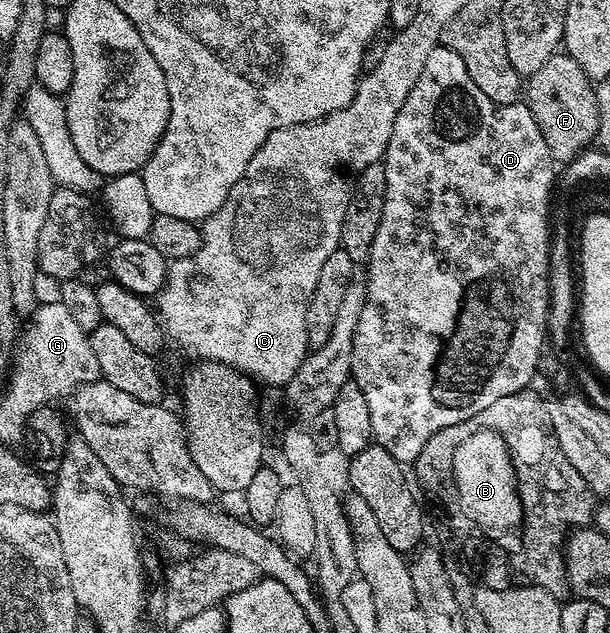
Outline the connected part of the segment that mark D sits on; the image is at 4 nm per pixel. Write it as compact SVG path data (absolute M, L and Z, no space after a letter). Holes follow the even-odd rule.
M440 45L440 46L437 46L437 47L435 47L435 48L434 48L434 49L433 49L433 53L429 53L429 57L428 57L428 59L426 59L426 61L425 61L425 69L421 69L421 77L417 77L417 85L413 85L413 89L412 89L412 90L411 90L411 92L409 92L409 97L405 97L405 105L401 105L401 113L397 113L397 121L393 121L393 134L392 134L392 135L391 135L391 136L390 136L390 137L389 137L389 145L388 145L388 146L387 146L387 148L386 148L386 149L385 149L385 153L384 153L384 154L383 154L383 158L382 158L382 160L381 160L381 162L382 162L382 164L383 164L383 168L384 168L384 169L385 169L385 205L384 205L384 206L383 206L383 208L382 208L382 209L381 209L381 225L377 225L377 237L373 237L373 245L372 245L372 246L371 246L371 252L370 252L370 253L369 253L369 257L368 257L368 258L367 258L367 259L366 259L366 261L365 261L365 268L366 268L366 267L367 267L367 275L366 275L366 274L365 274L365 282L366 282L366 285L367 285L367 300L366 300L366 301L365 301L365 303L364 303L364 305L363 305L363 308L362 308L362 309L361 309L361 315L360 315L360 316L359 316L359 317L357 317L357 331L356 331L356 332L355 332L355 333L353 333L353 361L352 361L352 362L351 362L351 379L352 379L352 380L353 380L353 382L355 382L355 384L357 384L357 385L358 385L358 387L359 387L359 388L360 388L360 389L361 389L361 393L365 393L365 402L367 402L367 403L368 403L368 404L369 404L369 418L370 418L370 421L371 421L371 424L373 424L373 440L374 440L374 442L375 442L375 443L376 443L376 444L379 444L379 445L380 445L380 446L382 446L382 447L384 447L384 449L386 449L386 450L387 450L387 451L388 451L388 452L389 452L389 453L391 453L391 454L392 454L392 455L393 455L393 457L394 457L394 458L395 458L395 459L396 459L396 461L398 461L398 462L399 462L399 463L401 463L401 464L402 464L402 465L411 465L411 464L414 464L414 462L415 462L415 458L416 458L416 457L417 457L417 453L421 453L421 449L422 449L422 448L423 448L423 447L424 447L424 446L425 446L425 441L429 441L429 437L433 437L433 433L437 433L437 429L449 429L449 425L457 425L457 424L458 424L458 423L471 423L471 422L472 422L472 420L474 420L474 417L475 417L475 415L476 415L476 414L477 414L477 413L481 413L481 411L482 411L482 410L483 410L483 409L486 409L486 408L488 408L488 406L489 406L489 405L490 405L490 404L492 404L492 403L493 403L493 401L497 401L497 400L498 400L498 399L499 399L499 398L501 398L501 397L504 397L504 396L508 396L508 395L509 395L509 393L517 393L517 392L518 392L518 391L522 391L522 390L524 390L524 389L527 389L527 388L530 388L530 387L531 387L531 386L532 386L532 383L531 383L531 378L533 378L533 379L535 379L535 378L536 378L536 375L537 375L537 374L536 374L536 371L537 371L537 369L538 369L538 357L539 357L539 355L540 355L540 354L542 354L542 353L543 353L543 352L544 352L544 351L545 351L545 340L546 340L546 339L547 339L547 338L548 338L548 332L547 332L547 309L548 309L548 303L549 303L549 301L550 301L550 286L549 286L549 285L548 285L548 283L547 283L547 270L548 270L548 267L549 267L549 265L550 265L550 251L551 251L551 243L552 243L552 232L551 232L551 231L550 231L550 230L549 230L549 216L550 216L550 215L551 215L551 214L552 214L552 211L553 211L553 204L552 204L552 205L551 205L551 186L553 186L553 185L554 185L554 183L555 183L555 167L556 167L556 168L557 168L557 163L556 163L556 160L554 160L554 159L552 159L552 157L551 157L551 154L550 154L550 153L549 153L549 145L545 145L545 137L541 137L541 129L540 129L540 128L539 128L539 126L538 126L538 125L537 125L537 121L536 121L536 120L535 120L535 118L534 118L534 117L533 117L533 113L532 113L532 112L531 112L531 108L530 108L530 106L528 106L528 104L527 104L527 103L526 103L526 102L523 102L523 101L520 101L520 102L517 102L517 103L494 103L494 102L493 102L493 101L489 101L489 97L485 97L485 93L481 93L481 89L477 89L477 85L473 85L473 77L469 77L469 73L468 73L468 72L467 72L467 70L466 70L466 69L465 69L465 61L461 61L461 57L457 57L457 53L453 53L453 49L449 49L449 48L448 48L448 47L445 47L445 46L442 46L442 45ZM467 253L479 253L479 255L483 255L483 257L477 257L477 259L483 259L483 261L479 261L479 263L477 263L477 261L471 261L471 265L469 265L469 267L471 267L471 271L469 271L469 269L465 269L465 261L463 261L463 263L461 263L461 259L465 259L465 257L463 257L463 255L467 255ZM477 267L479 267L479 271L481 271L481 269L483 269L483 325L479 325L479 327L483 327L483 329L471 329L471 327L469 327L469 323L467 323L467 319L465 319L465 321L463 321L463 319L461 319L461 325L455 325L455 327L457 327L457 329L453 329L453 317L455 317L455 313L457 313L457 301L459 301L459 295L461 295L461 285L465 285L465 283L463 283L463 279L465 279L465 277L471 277L471 273L473 273L473 275L477 275Z

